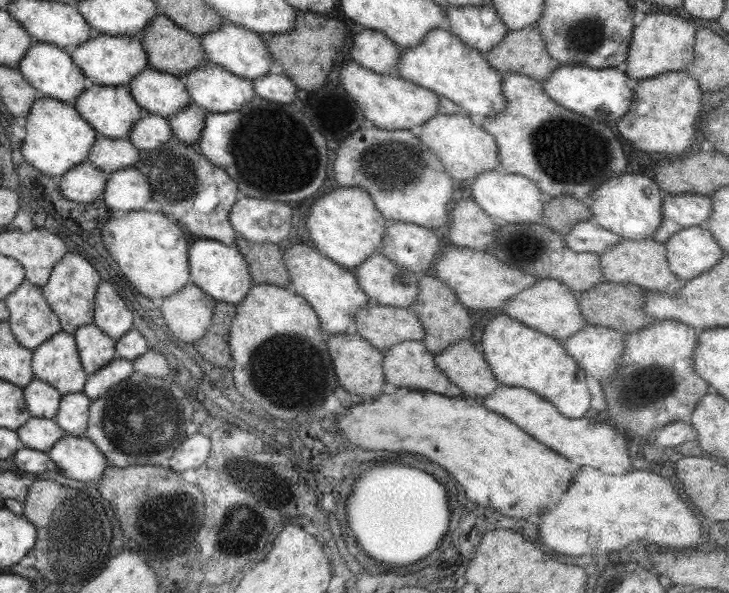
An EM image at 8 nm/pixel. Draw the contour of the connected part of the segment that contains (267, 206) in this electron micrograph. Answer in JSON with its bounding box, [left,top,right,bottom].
[227,196,293,244]

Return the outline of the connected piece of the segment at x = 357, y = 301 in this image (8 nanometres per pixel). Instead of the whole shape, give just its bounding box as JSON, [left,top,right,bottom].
[282,243,370,339]

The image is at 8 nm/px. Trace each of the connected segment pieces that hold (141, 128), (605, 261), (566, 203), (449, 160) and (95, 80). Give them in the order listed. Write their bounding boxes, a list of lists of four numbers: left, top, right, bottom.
[[128,112,172,152],[598,238,684,296],[539,197,591,235],[417,113,499,181],[69,33,148,87]]

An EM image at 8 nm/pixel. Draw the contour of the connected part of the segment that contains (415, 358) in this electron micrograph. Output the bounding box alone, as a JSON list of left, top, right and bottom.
[382,341,464,397]

